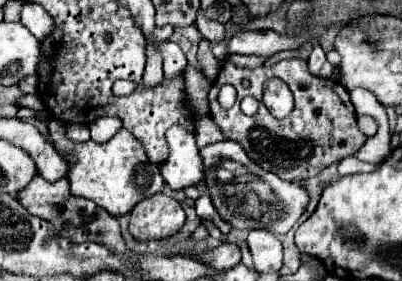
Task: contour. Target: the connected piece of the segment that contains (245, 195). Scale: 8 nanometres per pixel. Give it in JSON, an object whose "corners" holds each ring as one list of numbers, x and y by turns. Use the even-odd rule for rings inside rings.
{"corners":[[235,140,207,144,199,150,199,156,203,160,205,184,209,188,209,196,213,200,215,210,227,224,237,230,265,228,275,234,285,234,293,228,293,224,307,208,309,196,301,184,285,182,275,174,265,172,261,166,249,160,241,144,237,144]]}

